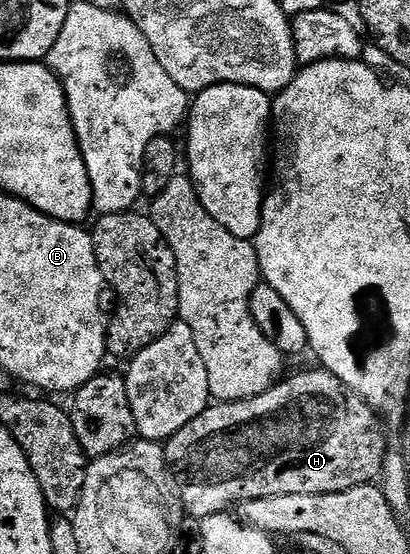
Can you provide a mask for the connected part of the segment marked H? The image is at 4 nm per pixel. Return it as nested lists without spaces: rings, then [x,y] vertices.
[[[323,370],[316,372],[300,372],[297,376],[289,375],[273,384],[270,390],[249,400],[230,400],[227,402],[212,402],[204,412],[198,414],[192,422],[187,422],[176,434],[170,437],[163,445],[164,457],[168,460],[169,469],[174,477],[174,483],[180,493],[180,500],[184,504],[184,511],[189,517],[203,518],[213,516],[219,512],[228,512],[244,500],[274,498],[276,495],[290,494],[338,494],[339,491],[350,490],[351,487],[371,484],[384,471],[384,457],[390,451],[389,437],[386,435],[385,425],[376,411],[370,405],[359,400],[357,396],[345,388],[342,381],[334,374]]]

